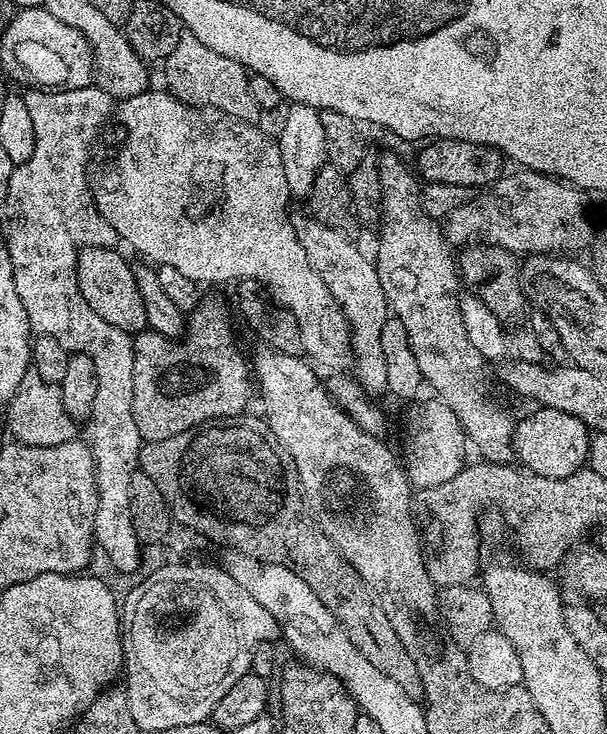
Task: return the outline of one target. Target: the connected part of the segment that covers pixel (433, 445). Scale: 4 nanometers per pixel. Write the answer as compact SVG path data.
M438 398L431 399L417 399L415 402L412 402L417 402L417 404L409 406L408 417L404 420L404 456L402 452L402 467L408 473L408 483L416 490L440 486L442 483L449 481L450 478L454 478L466 465L466 459L464 459L466 437L462 430L462 422L458 422L458 414L454 414L454 410L450 410L450 406L446 406L446 402L442 402Z

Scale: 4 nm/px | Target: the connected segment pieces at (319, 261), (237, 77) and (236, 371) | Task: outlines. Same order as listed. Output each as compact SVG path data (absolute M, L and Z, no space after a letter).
M293 211L290 219L294 230L298 234L298 242L302 242L302 250L306 250L306 258L310 258L310 266L314 266L314 270L322 278L322 282L326 282L326 290L330 290L330 294L334 294L338 306L346 314L350 333L350 352L354 357L354 368L356 364L355 379L360 381L365 392L377 394L376 392L381 391L383 393L387 389L388 383L386 382L386 358L382 358L382 326L390 319L390 309L386 294L382 290L382 282L378 282L375 263L369 257L367 260L343 236L345 233L341 229L332 228L329 224L318 222L310 214L301 212Z
M186 30L181 31L178 46L170 50L167 60L163 61L162 68L164 68L164 80L168 83L165 84L167 91L183 104L201 110L212 109L223 112L233 120L245 122L251 121L252 115L257 115L258 109L254 98L250 98L248 69L230 58L225 58L222 54L217 54L210 46L198 42L198 38L194 38L194 34Z
M201 295L200 301L197 302L195 308L192 309L186 320L186 327L183 331L182 338L172 339L163 336L158 332L145 330L135 333L132 341L132 349L134 350L134 422L138 426L138 434L141 441L161 440L162 438L170 438L179 432L185 432L191 428L197 428L199 424L209 422L224 422L229 418L236 418L240 411L248 404L248 395L253 395L254 384L250 379L250 366L244 362L244 356L236 349L236 338L232 334L232 324L228 321L228 304L220 296Z

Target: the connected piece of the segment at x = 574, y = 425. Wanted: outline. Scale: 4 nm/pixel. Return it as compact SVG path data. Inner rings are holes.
M539 406L531 410L533 412L529 416L521 420L519 417L512 429L512 451L519 467L550 479L565 479L585 467L588 462L589 428L574 418L574 414L566 414L563 410Z

